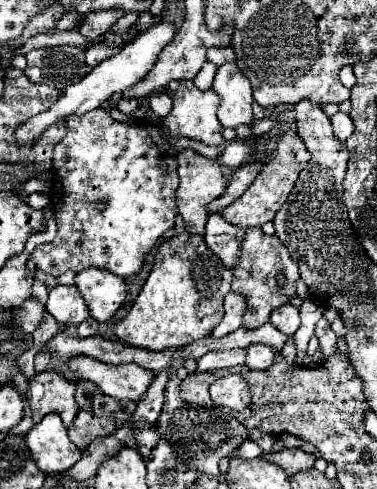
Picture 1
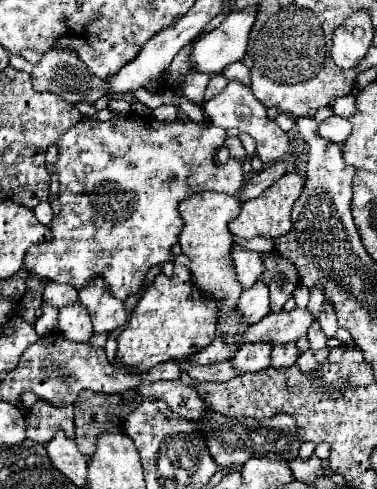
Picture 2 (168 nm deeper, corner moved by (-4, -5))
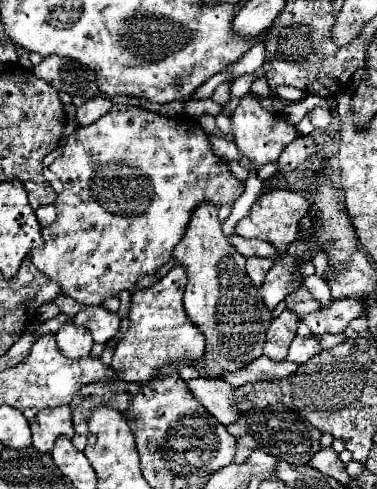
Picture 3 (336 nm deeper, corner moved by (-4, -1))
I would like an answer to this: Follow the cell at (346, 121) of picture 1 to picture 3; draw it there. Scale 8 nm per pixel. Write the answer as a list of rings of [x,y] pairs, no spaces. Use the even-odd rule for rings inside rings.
[[[316,107],[314,111],[310,111],[310,119],[312,119],[312,125],[314,125],[316,129],[326,129],[326,127],[332,123],[334,115],[332,115],[332,111],[328,111],[328,109]]]

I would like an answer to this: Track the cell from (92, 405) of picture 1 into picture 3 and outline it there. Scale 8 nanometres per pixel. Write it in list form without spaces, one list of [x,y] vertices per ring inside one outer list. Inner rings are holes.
[[[112,379],[112,381],[100,381],[100,383],[90,383],[84,385],[76,397],[72,399],[72,423],[76,435],[72,437],[72,443],[78,451],[84,451],[86,439],[88,439],[88,417],[92,415],[92,409],[96,407],[112,407],[120,411],[128,411],[128,405],[132,399],[138,395],[140,385],[138,383],[124,383],[122,379]]]

